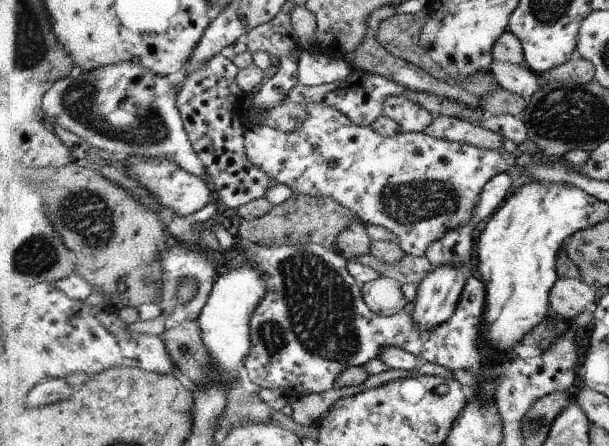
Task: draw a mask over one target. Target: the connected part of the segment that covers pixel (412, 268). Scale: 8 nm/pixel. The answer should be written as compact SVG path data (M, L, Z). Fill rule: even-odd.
M406 253L395 263L383 263L382 261L375 260L371 254L360 257L359 259L353 259L351 262L363 263L367 266L371 266L383 277L391 278L401 285L404 283L411 283L417 286L425 277L425 274L432 270L432 265L424 255L417 257L414 255L407 255Z

